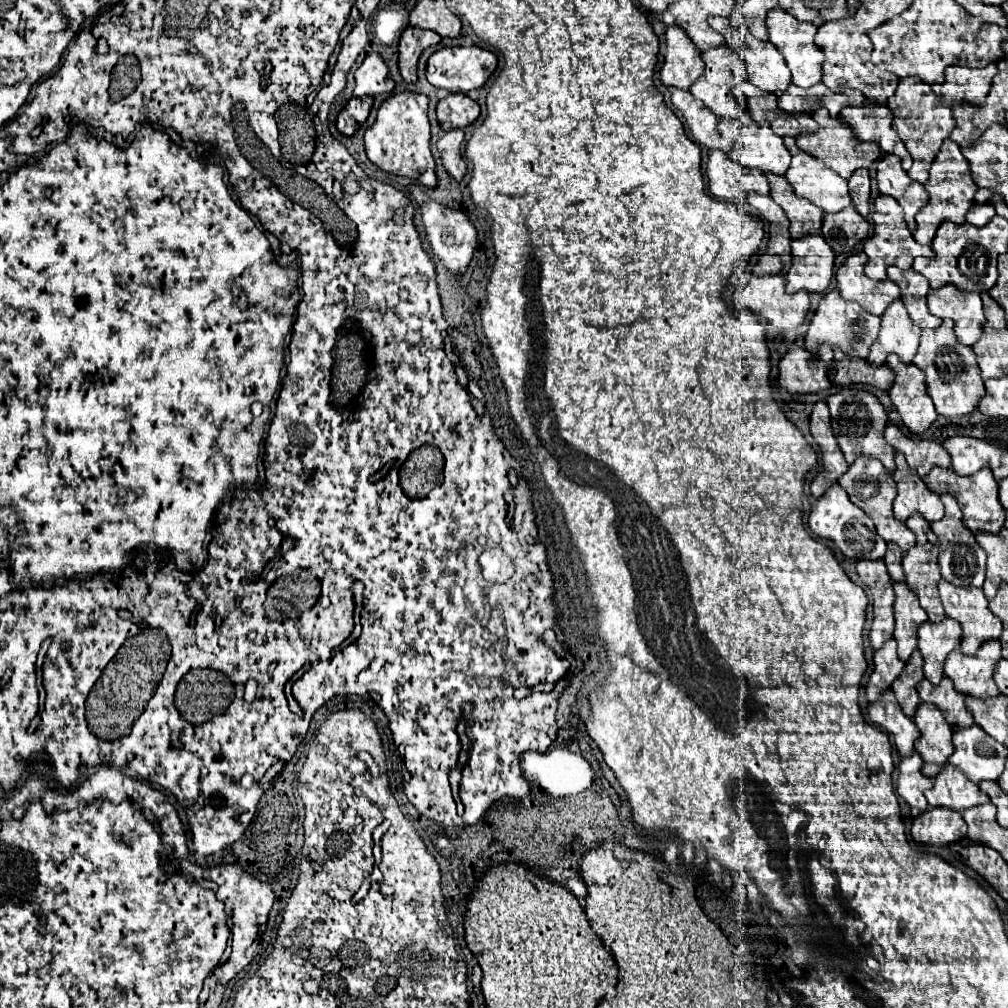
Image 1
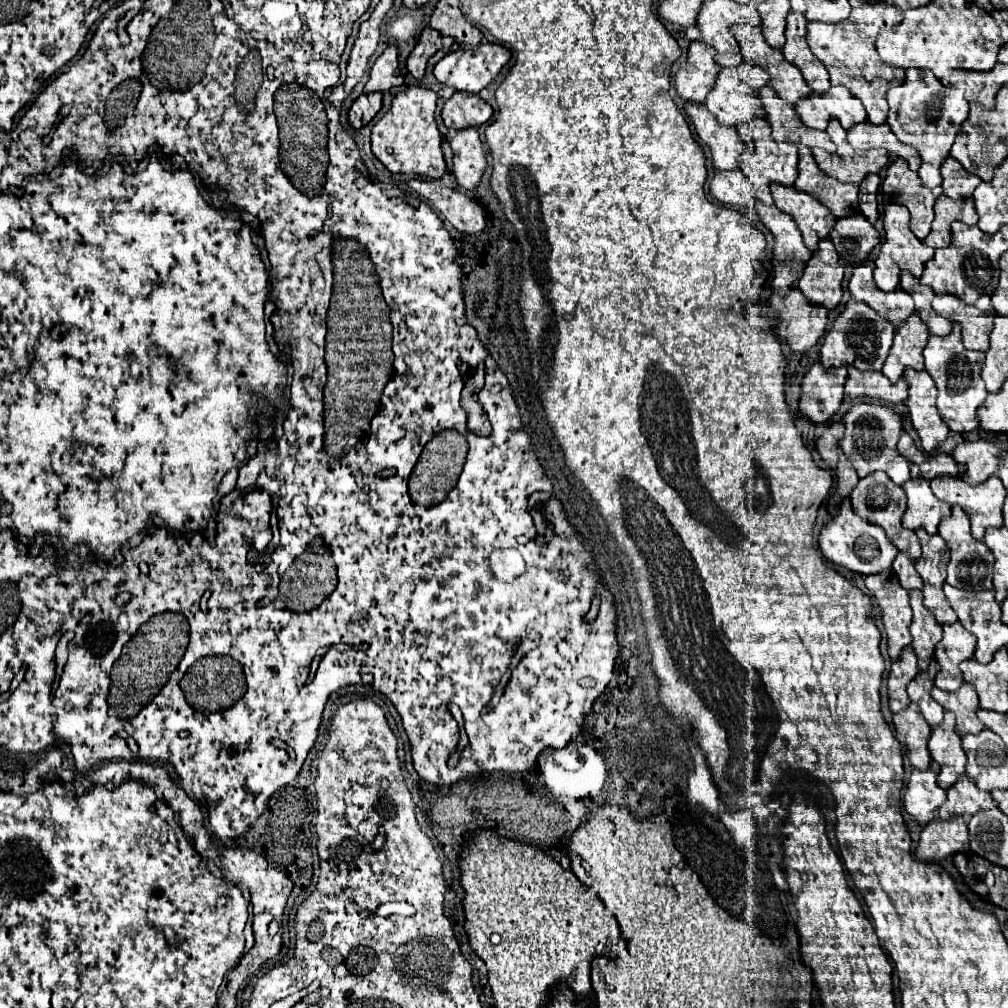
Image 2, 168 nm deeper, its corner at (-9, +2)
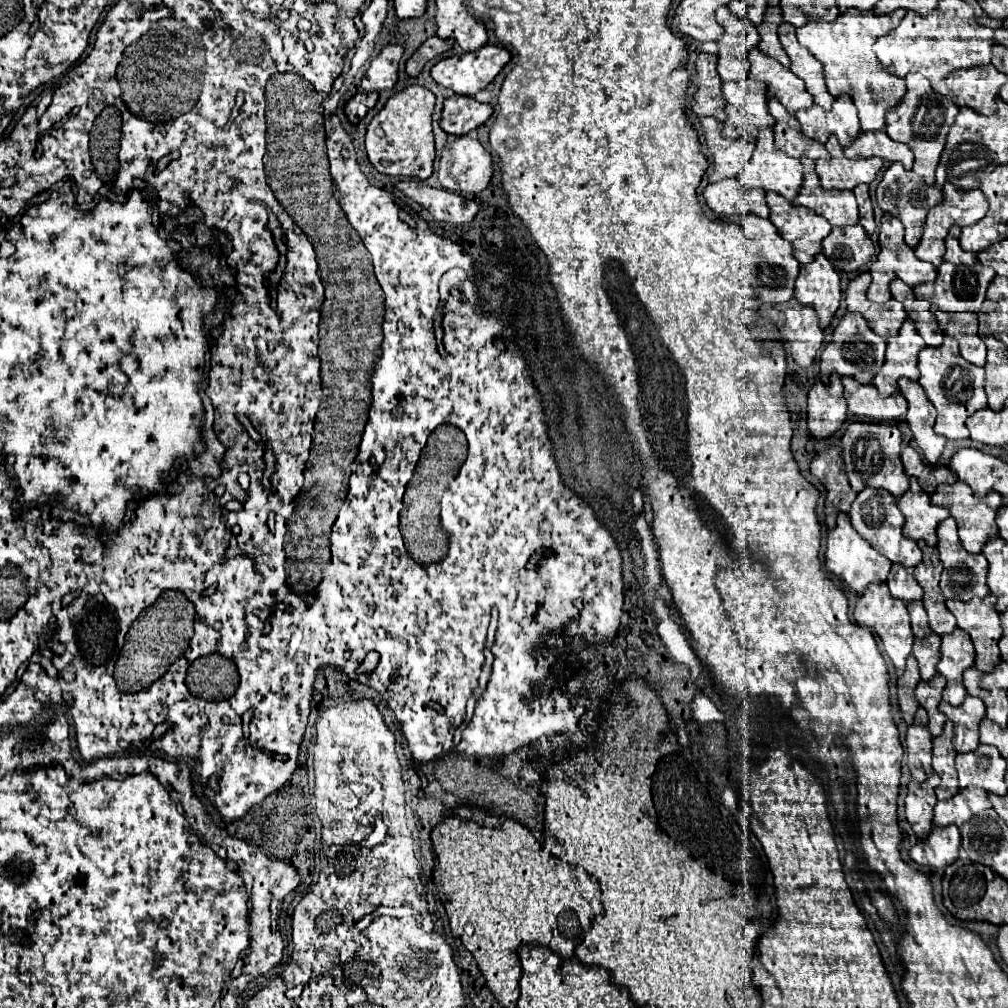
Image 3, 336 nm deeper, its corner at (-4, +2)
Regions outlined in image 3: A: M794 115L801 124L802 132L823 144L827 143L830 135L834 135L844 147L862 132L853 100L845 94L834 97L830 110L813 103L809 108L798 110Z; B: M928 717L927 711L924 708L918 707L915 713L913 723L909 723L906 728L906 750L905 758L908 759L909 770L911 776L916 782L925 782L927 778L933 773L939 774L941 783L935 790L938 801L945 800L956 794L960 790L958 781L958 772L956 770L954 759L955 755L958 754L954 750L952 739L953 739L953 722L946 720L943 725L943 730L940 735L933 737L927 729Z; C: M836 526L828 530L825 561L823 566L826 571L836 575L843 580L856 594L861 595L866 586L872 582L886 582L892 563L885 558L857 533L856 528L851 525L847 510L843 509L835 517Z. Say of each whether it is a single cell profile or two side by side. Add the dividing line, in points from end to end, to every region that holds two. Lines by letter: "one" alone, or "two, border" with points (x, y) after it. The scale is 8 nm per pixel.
A: one
B: two, border (933, 737), (931, 740), (931, 767), (934, 772)
C: one

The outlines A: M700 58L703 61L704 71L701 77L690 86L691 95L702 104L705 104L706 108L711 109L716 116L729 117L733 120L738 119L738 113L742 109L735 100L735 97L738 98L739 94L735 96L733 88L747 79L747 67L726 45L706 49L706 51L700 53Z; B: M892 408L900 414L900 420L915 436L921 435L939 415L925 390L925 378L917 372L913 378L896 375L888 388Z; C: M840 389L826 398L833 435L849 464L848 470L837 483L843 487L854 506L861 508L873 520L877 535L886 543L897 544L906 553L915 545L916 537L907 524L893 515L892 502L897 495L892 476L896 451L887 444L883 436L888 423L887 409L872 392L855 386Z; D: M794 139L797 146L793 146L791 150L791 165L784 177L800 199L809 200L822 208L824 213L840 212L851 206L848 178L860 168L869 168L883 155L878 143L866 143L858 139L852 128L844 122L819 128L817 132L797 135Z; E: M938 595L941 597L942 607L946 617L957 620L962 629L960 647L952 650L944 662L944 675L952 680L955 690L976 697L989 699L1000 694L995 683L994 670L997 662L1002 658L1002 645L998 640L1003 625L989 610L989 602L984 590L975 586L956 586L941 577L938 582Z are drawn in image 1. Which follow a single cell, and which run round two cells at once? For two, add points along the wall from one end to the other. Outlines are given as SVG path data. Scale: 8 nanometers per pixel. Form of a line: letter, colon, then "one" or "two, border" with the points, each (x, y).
A: one
B: one
C: two, border (849, 465), (860, 454), (869, 454), (873, 455), (891, 472)
D: two, border (797, 146), (810, 155), (819, 158), (830, 169), (833, 169), (847, 179)
E: two, border (997, 639), (986, 639), (971, 654), (966, 654), (959, 648)

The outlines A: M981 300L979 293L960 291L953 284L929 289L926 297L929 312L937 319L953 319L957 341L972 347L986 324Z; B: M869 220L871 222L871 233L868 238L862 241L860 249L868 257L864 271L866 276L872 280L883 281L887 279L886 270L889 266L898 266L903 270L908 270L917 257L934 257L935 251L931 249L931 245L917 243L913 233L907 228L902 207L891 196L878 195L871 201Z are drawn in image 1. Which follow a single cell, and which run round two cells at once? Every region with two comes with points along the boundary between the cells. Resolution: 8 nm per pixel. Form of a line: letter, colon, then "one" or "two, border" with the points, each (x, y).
A: one
B: one

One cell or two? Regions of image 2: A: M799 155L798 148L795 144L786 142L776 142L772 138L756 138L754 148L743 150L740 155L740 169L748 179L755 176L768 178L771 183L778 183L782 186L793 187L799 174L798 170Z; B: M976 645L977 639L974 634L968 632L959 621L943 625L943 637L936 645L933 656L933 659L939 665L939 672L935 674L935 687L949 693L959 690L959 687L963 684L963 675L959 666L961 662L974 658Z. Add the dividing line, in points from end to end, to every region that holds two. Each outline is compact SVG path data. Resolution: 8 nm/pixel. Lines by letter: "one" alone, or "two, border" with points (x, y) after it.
A: one
B: one

